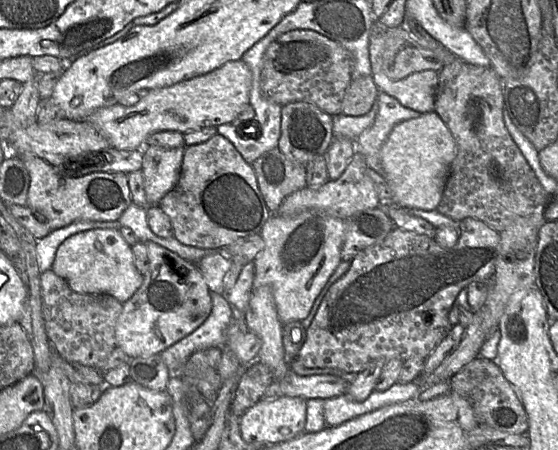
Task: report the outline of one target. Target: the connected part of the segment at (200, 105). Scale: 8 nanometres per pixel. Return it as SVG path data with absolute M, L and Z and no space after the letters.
M242 60L231 61L193 78L151 89L132 106L116 103L94 111L86 121L94 125L117 150L141 149L147 136L156 131L185 133L231 123L249 105L252 74Z

